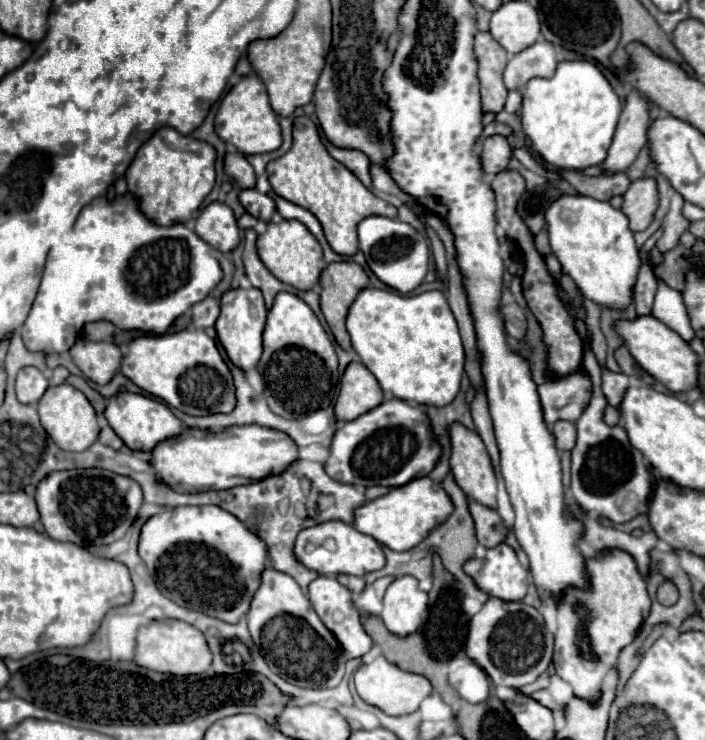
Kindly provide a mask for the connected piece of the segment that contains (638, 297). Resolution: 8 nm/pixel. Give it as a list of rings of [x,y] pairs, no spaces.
[[[660,230],[654,232],[654,236],[650,236],[646,240],[646,244],[642,246],[640,250],[640,258],[642,258],[642,266],[640,266],[640,272],[638,272],[638,278],[636,278],[636,284],[634,284],[634,306],[636,306],[636,312],[640,316],[644,314],[650,314],[652,312],[652,304],[654,304],[654,296],[656,296],[656,276],[654,276],[654,270],[652,266],[648,264],[648,256],[656,244],[656,240],[660,238]]]

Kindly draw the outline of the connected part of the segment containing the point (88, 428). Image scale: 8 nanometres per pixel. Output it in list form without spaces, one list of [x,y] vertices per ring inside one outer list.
[[[70,384],[50,386],[46,390],[46,394],[42,396],[42,400],[38,402],[38,414],[40,414],[40,424],[44,426],[44,430],[48,432],[48,436],[62,450],[82,452],[82,450],[90,448],[96,442],[98,434],[100,434],[100,426],[96,422],[94,408],[86,400],[86,396],[82,396],[82,392],[76,390]]]

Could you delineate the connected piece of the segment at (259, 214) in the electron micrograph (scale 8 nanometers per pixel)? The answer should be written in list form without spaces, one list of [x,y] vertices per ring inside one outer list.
[[[248,188],[248,190],[242,190],[240,192],[240,204],[246,208],[248,214],[268,222],[270,216],[274,214],[276,210],[276,204],[270,196],[266,194],[260,194],[256,188]]]

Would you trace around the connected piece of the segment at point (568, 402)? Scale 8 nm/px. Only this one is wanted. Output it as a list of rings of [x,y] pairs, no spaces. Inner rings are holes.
[[[582,370],[566,378],[544,382],[538,386],[538,392],[546,424],[554,424],[558,420],[576,422],[590,402],[592,384],[588,374]]]

